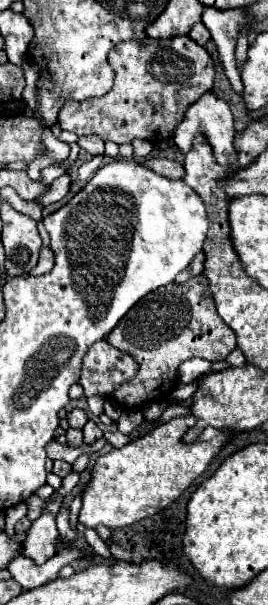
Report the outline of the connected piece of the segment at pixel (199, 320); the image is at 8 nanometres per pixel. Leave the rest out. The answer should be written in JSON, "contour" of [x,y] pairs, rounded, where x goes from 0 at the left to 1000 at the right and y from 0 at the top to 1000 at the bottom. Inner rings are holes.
{"contour":[[[761,453],[724,456],[687,469],[619,469],[560,483],[530,499],[507,502],[396,559],[410,572],[485,585],[515,602],[507,621],[418,648],[418,661],[448,674],[522,674],[567,661],[619,661],[657,641],[649,625],[664,625],[664,605],[687,595],[761,592],[813,598],[843,595],[843,588],[881,575],[881,552],[813,522]]]}

